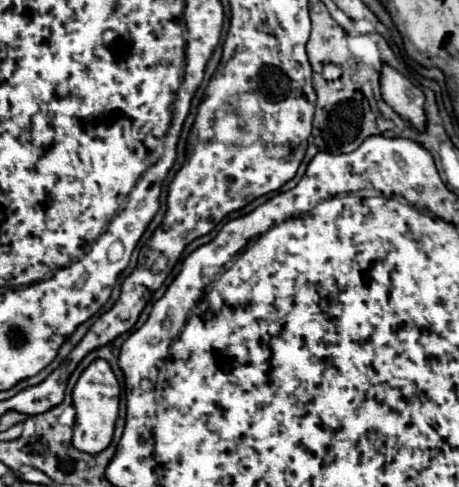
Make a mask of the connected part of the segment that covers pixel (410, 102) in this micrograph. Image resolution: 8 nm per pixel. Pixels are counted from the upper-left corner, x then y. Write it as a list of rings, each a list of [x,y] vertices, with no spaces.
[[[382,64],[380,68],[380,92],[384,102],[392,110],[402,114],[406,122],[410,122],[412,126],[418,126],[418,130],[426,126],[422,90],[388,64]]]

